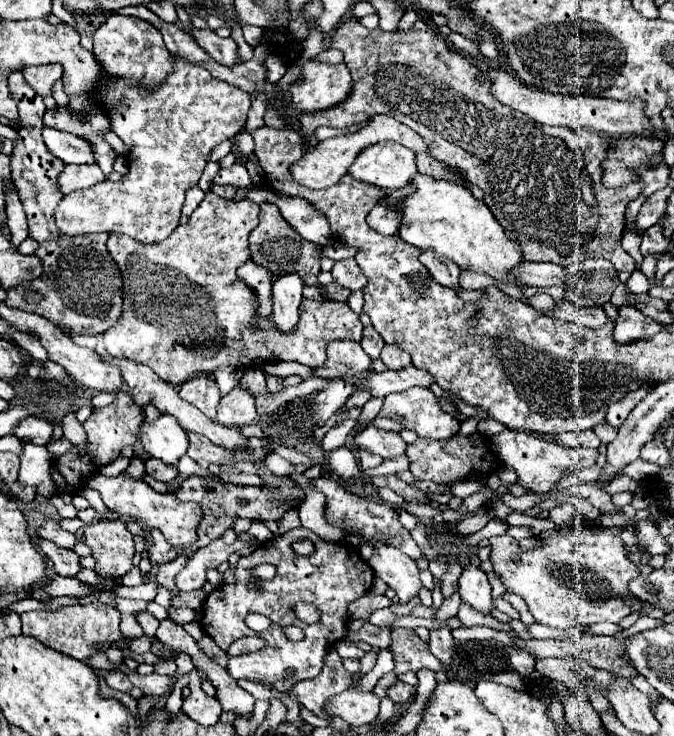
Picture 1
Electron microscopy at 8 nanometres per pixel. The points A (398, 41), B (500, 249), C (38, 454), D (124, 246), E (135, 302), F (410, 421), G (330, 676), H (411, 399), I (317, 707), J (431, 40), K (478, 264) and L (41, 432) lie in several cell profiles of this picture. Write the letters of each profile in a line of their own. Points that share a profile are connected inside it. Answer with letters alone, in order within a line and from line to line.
A J
B K
C
D E
F H
G I
L

